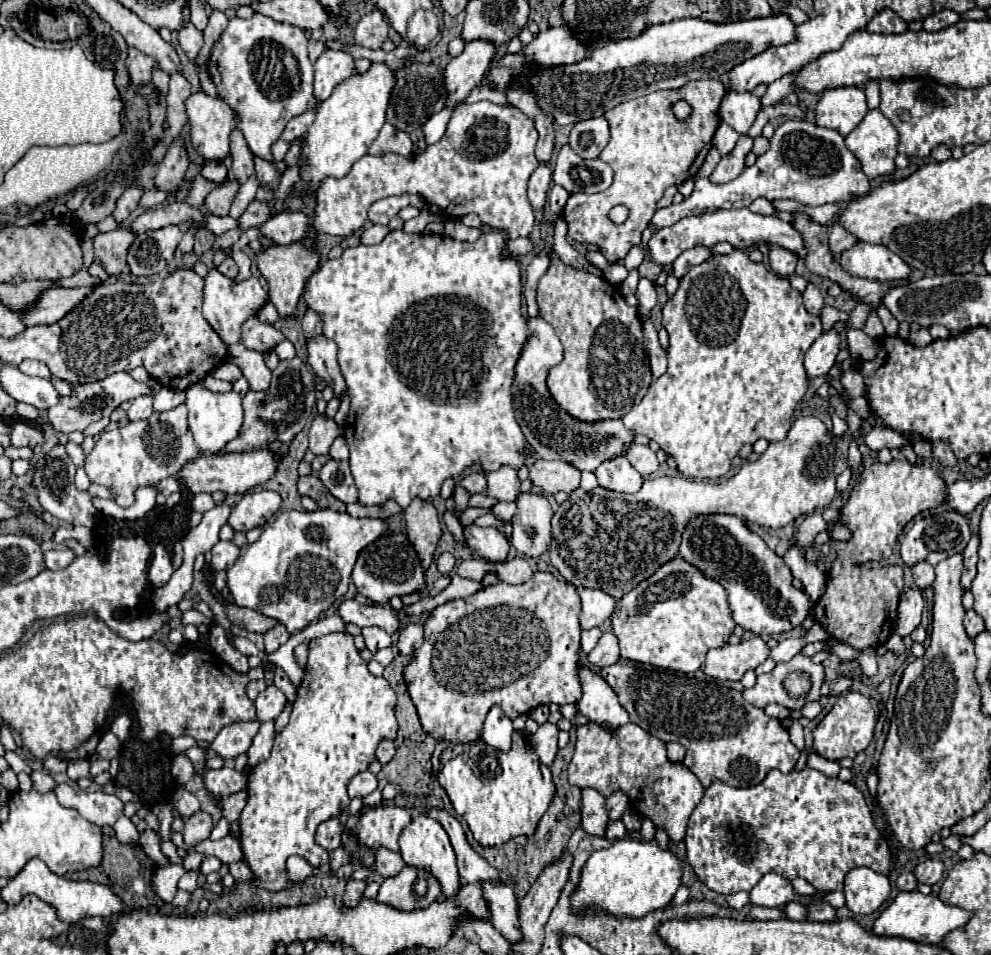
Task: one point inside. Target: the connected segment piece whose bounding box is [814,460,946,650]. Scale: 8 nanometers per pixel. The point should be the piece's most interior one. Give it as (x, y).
(888, 496)

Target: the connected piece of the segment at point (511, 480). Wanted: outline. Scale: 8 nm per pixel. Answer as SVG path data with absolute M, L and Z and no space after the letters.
M500 466L498 470L488 472L486 480L488 480L488 496L496 500L508 500L508 502L512 502L518 496L520 478L516 468Z

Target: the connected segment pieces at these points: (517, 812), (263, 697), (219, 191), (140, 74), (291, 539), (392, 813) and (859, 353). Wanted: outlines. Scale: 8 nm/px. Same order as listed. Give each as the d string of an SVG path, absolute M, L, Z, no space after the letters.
M514 732L510 752L494 750L482 740L474 742L470 750L442 766L438 782L446 790L454 810L468 822L474 840L482 846L500 846L514 836L534 834L538 820L554 798L554 782L548 766L540 762L520 732Z
M268 686L264 692L258 694L254 706L256 706L260 722L276 720L286 706L286 696L276 686Z
M226 180L222 186L214 188L208 196L206 196L206 208L216 214L216 216L226 216L232 204L232 198L236 196L240 184L238 180Z
M128 48L128 58L126 58L126 70L130 74L130 84L132 86L142 86L142 84L148 84L150 80L150 74L152 74L152 68L158 68L156 60L134 50L134 48Z
M320 508L316 512L280 512L246 552L242 548L240 558L228 570L234 604L282 622L290 634L300 632L346 594L358 552L382 534L386 534L384 520L352 518Z
M374 806L368 812L360 814L360 820L352 832L358 842L370 850L388 848L392 852L398 852L398 838L410 820L412 816L406 808Z
M844 328L844 336L848 342L848 350L854 358L862 358L862 360L872 360L876 356L876 348L878 342L874 338L870 338L868 334L864 334L858 328Z

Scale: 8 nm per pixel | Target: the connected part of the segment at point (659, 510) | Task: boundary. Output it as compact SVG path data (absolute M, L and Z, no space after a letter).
M802 416L792 424L786 440L772 442L756 462L744 462L742 468L728 480L704 482L680 476L662 476L646 480L644 488L636 494L618 494L602 486L594 490L578 488L560 504L552 518L552 544L548 548L550 564L572 586L606 590L606 594L610 594L614 600L620 600L634 586L638 586L638 582L650 578L658 566L670 562L670 558L678 554L682 530L700 514L732 514L764 528L782 528L802 514L824 510L836 494L838 474L848 466L848 444L848 432L836 438L828 432L820 418Z

